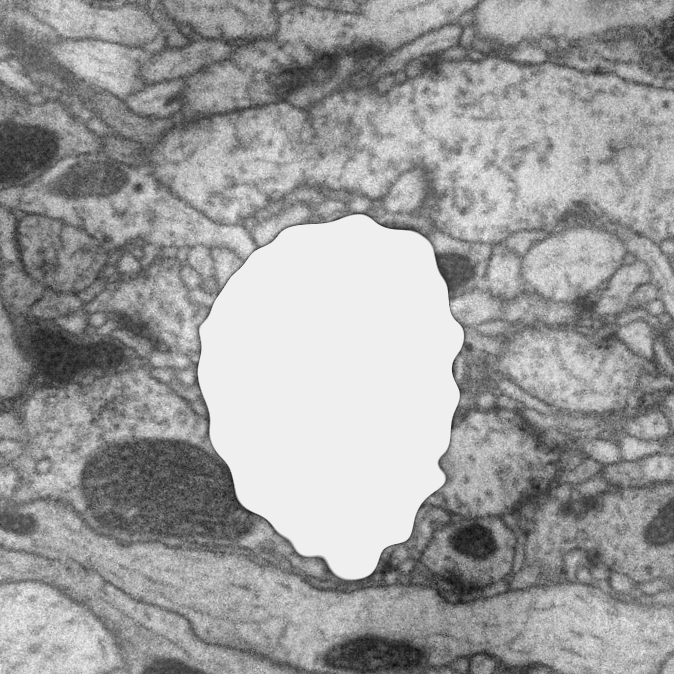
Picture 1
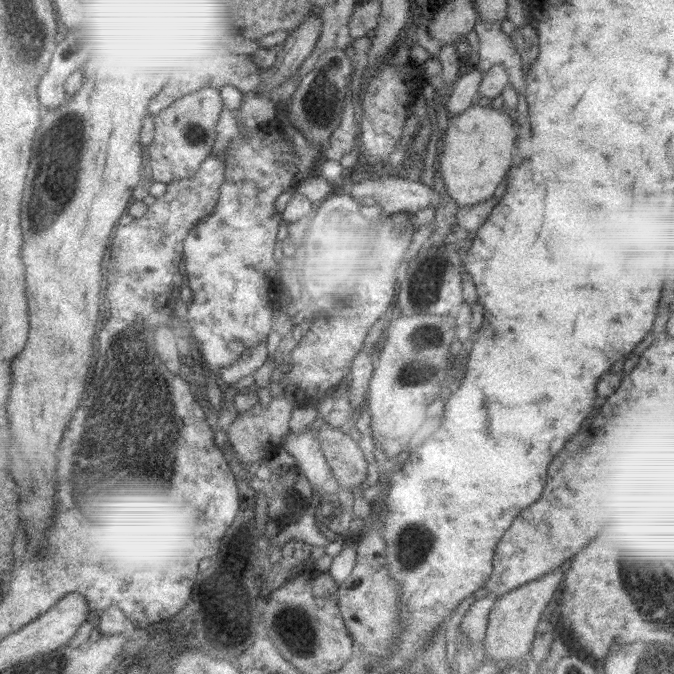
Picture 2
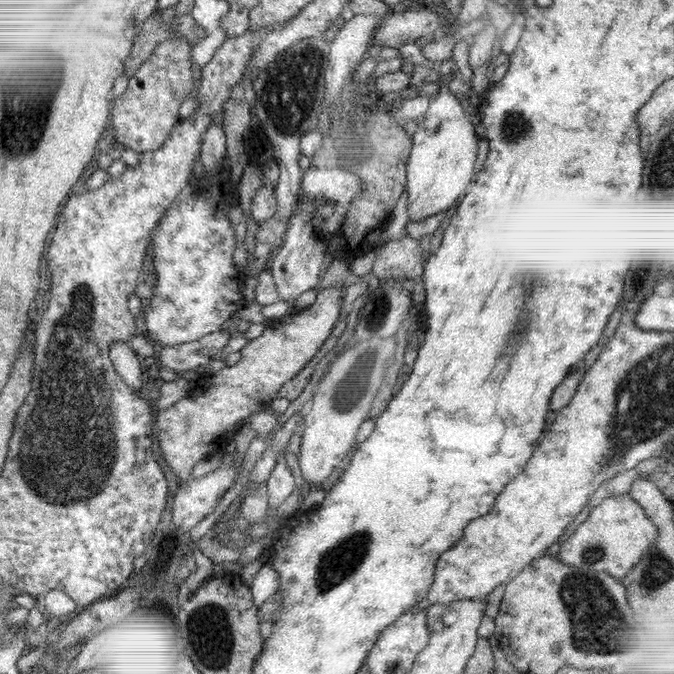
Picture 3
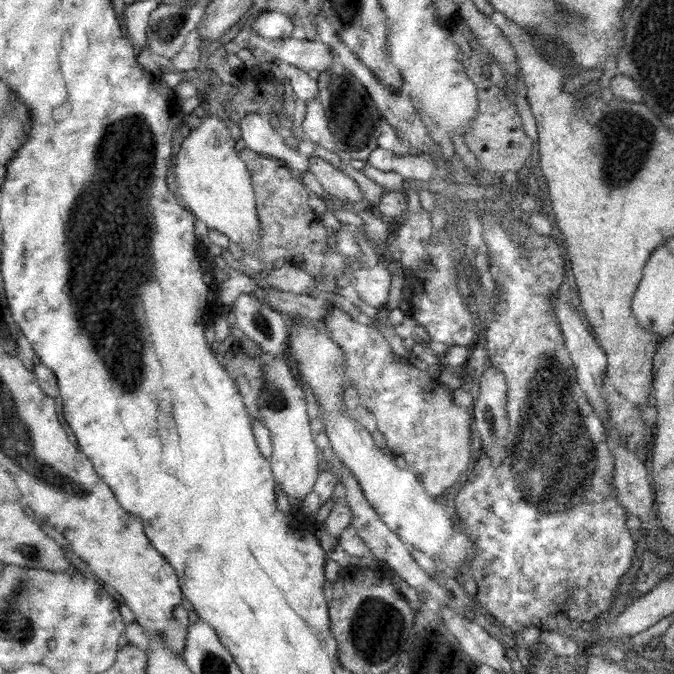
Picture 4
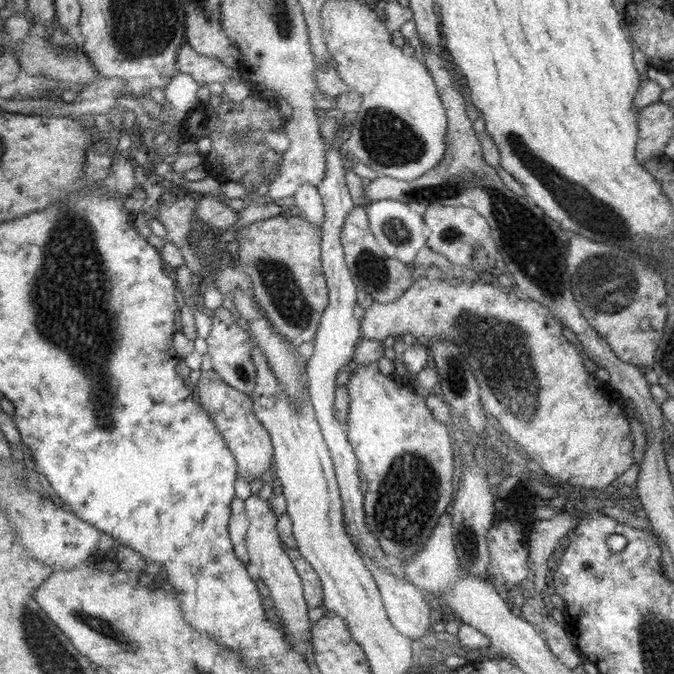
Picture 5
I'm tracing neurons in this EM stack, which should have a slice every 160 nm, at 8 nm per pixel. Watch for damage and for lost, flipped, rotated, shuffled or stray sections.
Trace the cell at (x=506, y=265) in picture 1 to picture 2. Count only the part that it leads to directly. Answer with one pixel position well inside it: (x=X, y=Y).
(x=398, y=195)

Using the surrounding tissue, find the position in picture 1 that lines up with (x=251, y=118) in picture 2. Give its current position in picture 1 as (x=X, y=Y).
(x=511, y=495)

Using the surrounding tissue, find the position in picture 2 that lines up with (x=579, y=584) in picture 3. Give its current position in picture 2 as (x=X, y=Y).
(x=641, y=574)

